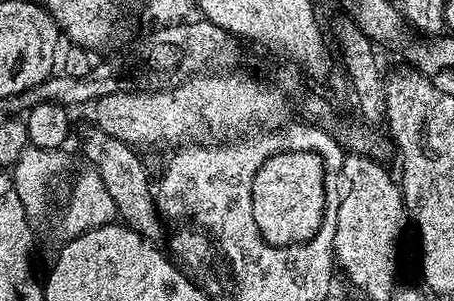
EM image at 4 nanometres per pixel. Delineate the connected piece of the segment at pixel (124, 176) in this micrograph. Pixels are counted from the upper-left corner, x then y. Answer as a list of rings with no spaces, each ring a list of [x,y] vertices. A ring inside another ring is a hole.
[[[90,127],[82,141],[82,151],[91,162],[102,183],[109,190],[110,197],[115,202],[117,216],[127,223],[132,231],[144,239],[157,242],[162,235],[163,218],[156,207],[156,198],[151,182],[148,183],[146,169],[135,148],[126,145],[108,133]]]

